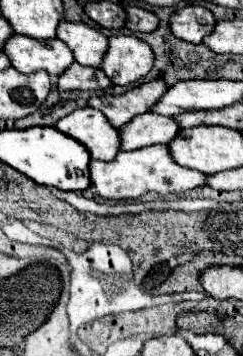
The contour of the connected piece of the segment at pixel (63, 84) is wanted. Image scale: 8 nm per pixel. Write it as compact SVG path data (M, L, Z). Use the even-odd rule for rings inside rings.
M73 62L57 80L57 88L61 90L105 90L111 82L103 74L101 68L81 66Z

